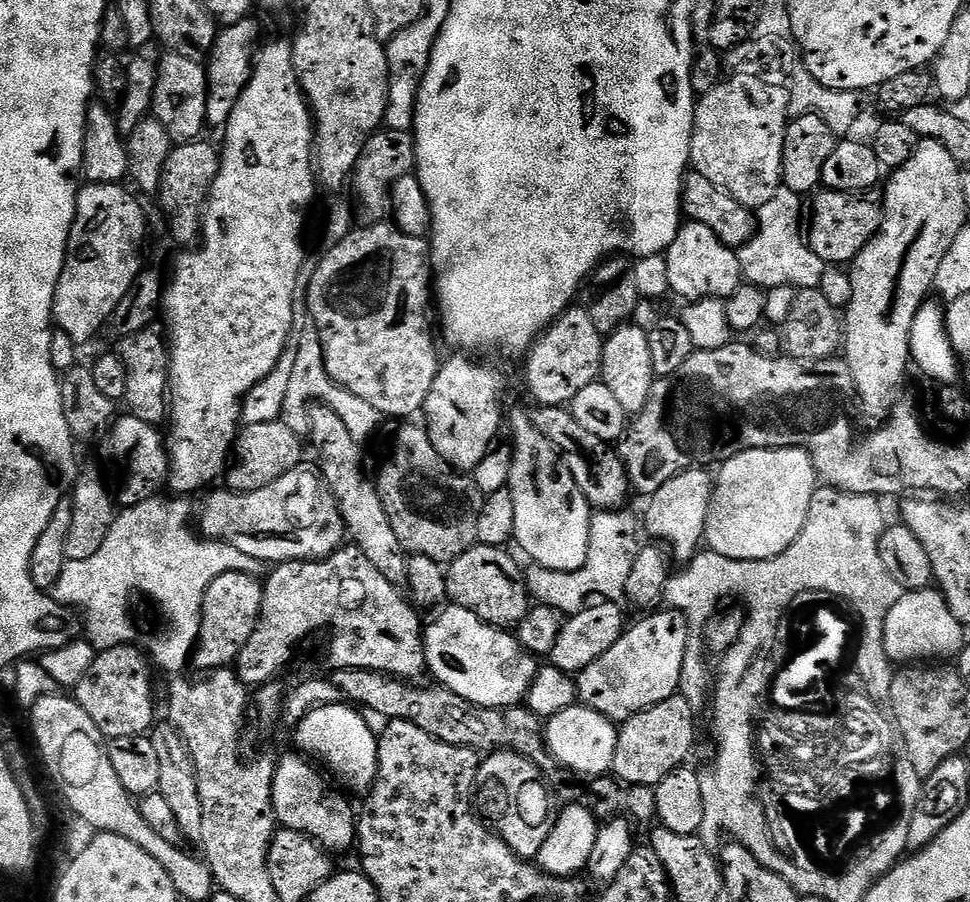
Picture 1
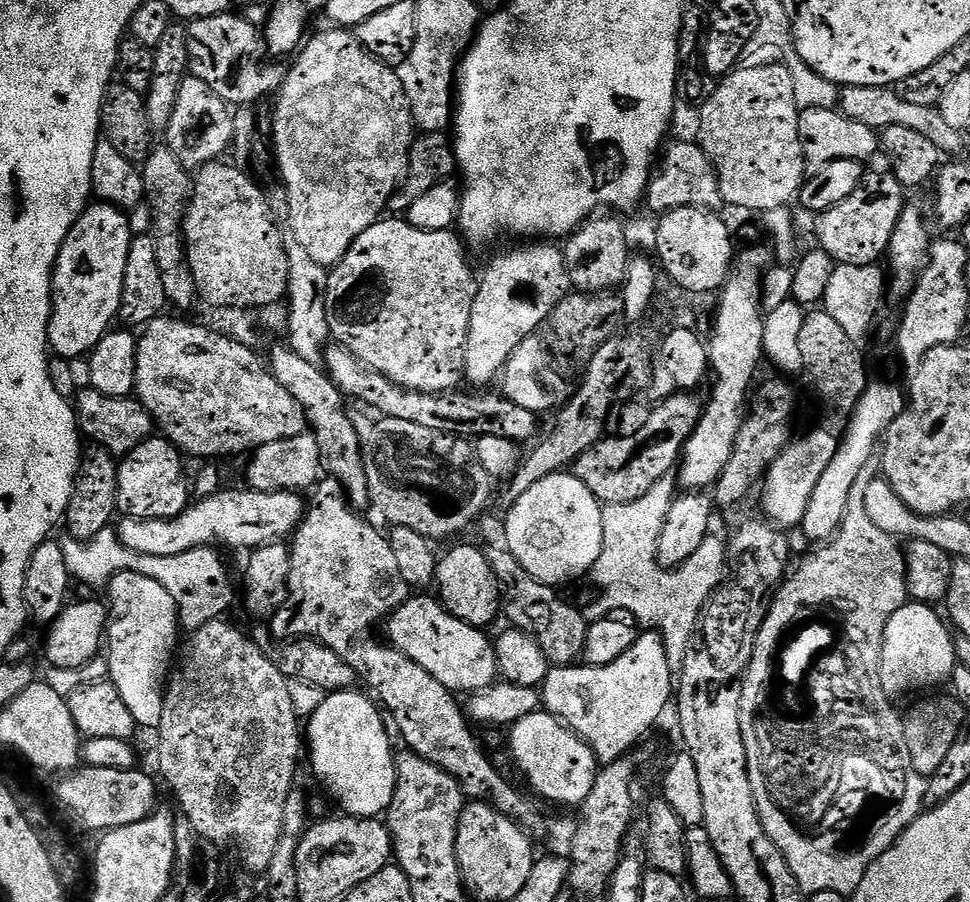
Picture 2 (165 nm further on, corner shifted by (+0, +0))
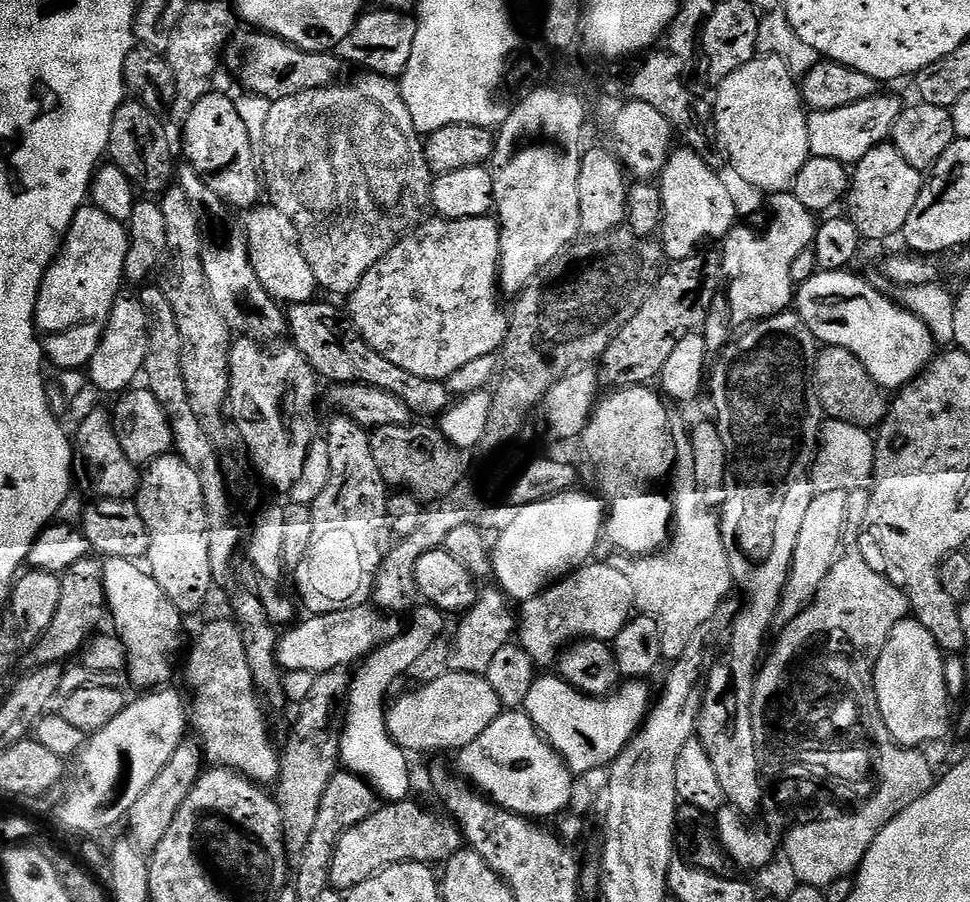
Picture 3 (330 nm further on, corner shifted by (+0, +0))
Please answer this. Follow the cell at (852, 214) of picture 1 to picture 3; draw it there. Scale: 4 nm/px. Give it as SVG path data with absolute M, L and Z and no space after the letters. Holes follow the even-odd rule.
M892 143L879 144L854 165L846 197L846 218L865 241L884 240L895 232L896 235L903 233L906 214L910 214L921 187L921 169L910 166Z

